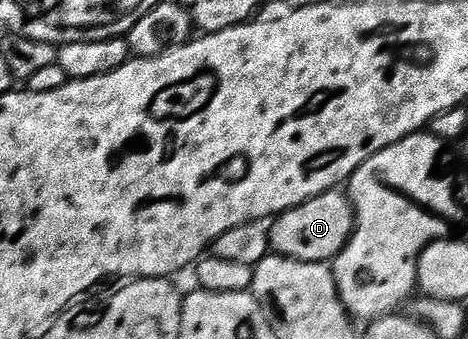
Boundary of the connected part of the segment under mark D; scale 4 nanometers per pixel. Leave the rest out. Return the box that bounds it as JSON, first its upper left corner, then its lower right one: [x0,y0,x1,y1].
[268,188,356,263]

